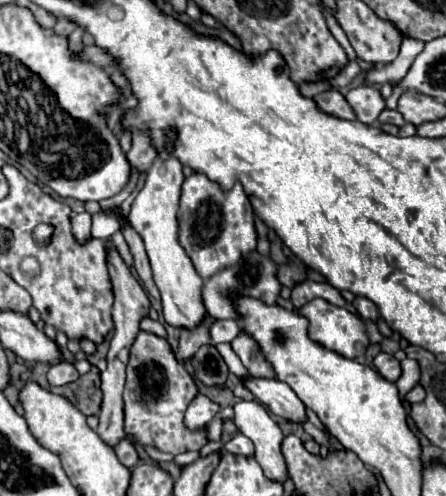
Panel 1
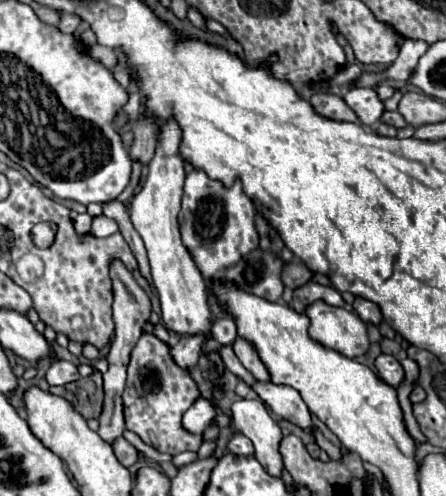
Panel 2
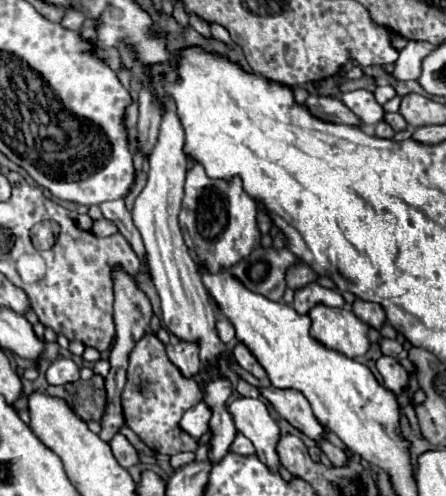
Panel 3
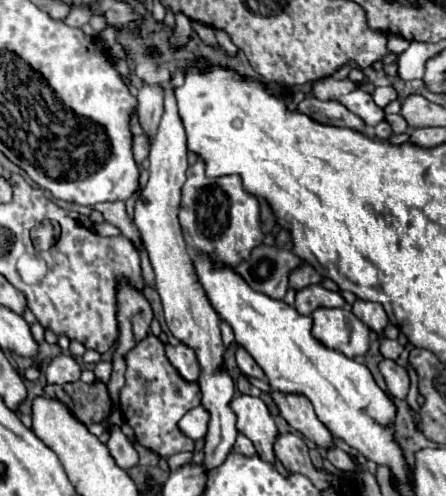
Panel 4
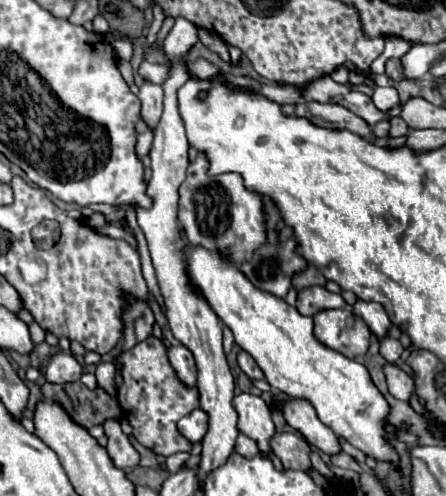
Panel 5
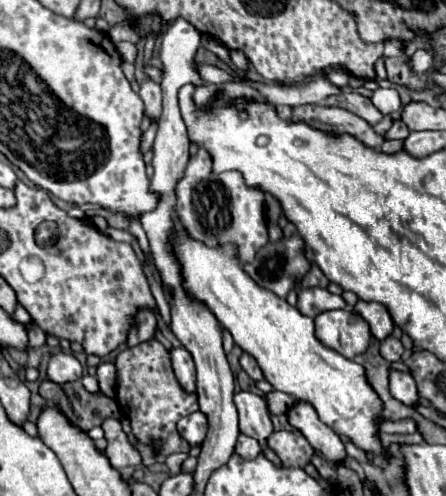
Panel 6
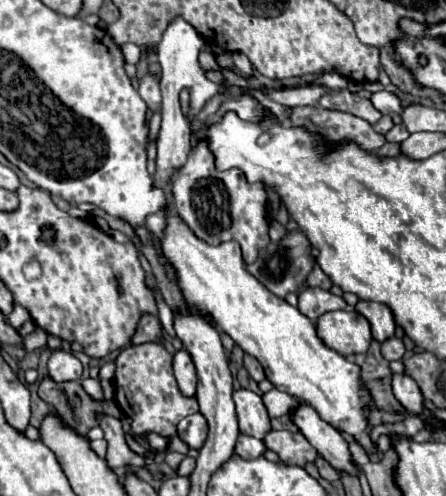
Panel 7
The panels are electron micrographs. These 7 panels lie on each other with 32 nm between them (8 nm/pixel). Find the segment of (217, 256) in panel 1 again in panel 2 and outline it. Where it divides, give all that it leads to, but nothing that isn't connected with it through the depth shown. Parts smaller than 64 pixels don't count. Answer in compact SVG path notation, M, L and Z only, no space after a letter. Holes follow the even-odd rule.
M194 170L186 176L182 210L180 210L180 234L182 244L190 252L196 268L204 278L214 278L224 268L236 264L242 256L258 248L258 232L254 226L256 208L252 200L240 188L240 180L232 188L224 188L218 180L210 180L204 172Z

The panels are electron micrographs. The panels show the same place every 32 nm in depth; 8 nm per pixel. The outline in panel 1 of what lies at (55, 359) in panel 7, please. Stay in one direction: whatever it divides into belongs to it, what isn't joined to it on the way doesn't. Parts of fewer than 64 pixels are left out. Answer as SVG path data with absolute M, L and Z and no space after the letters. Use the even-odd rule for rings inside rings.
M62 362L62 364L56 364L48 370L48 382L50 386L64 386L64 384L70 384L74 380L78 380L78 370L74 368L74 364L70 362Z

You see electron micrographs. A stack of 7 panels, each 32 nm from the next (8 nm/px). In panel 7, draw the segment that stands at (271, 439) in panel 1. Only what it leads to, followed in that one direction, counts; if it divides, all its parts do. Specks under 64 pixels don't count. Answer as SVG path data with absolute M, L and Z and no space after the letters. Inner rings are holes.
M236 390L234 402L236 402L236 412L238 412L240 432L262 440L272 430L270 416L266 412L262 398L250 390Z

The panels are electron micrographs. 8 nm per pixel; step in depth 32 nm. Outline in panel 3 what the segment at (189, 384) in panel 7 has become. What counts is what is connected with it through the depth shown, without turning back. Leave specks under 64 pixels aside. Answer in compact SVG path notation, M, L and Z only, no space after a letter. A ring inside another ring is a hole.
M180 340L176 346L166 348L170 360L184 372L184 376L192 378L198 368L200 368L200 358L198 358L198 344L196 342L188 342L188 340Z

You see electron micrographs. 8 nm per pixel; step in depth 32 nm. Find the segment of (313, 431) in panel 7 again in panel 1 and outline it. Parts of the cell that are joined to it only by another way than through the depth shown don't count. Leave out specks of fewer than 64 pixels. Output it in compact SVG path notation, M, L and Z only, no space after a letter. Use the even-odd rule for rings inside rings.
M248 376L242 380L244 388L248 388L260 404L264 404L272 414L282 416L290 422L304 422L306 412L302 400L288 388L288 384L276 378L254 378Z

